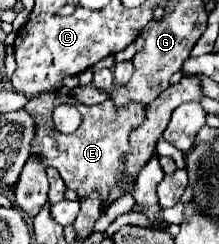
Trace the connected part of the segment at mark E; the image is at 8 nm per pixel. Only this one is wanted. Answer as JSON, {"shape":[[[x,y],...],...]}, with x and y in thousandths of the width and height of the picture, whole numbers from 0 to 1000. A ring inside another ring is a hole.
{"shape":[[[196,377],[114,426],[114,451],[151,467],[160,516],[169,516],[142,631],[178,631],[215,689],[224,680],[260,689],[279,730],[297,738],[297,762],[342,779],[361,811],[397,811],[416,779],[425,787],[443,779],[479,844],[507,762],[543,762],[553,738],[571,730],[562,664],[571,664],[571,631],[598,623],[589,549],[598,533],[635,525],[662,500],[662,434],[644,418],[589,418],[580,434],[525,434],[507,410],[443,426],[443,434],[388,434],[342,410],[306,410],[352,434],[379,500],[333,549],[279,549],[242,516],[242,443],[279,418],[297,410],[269,402],[251,377]]]}

